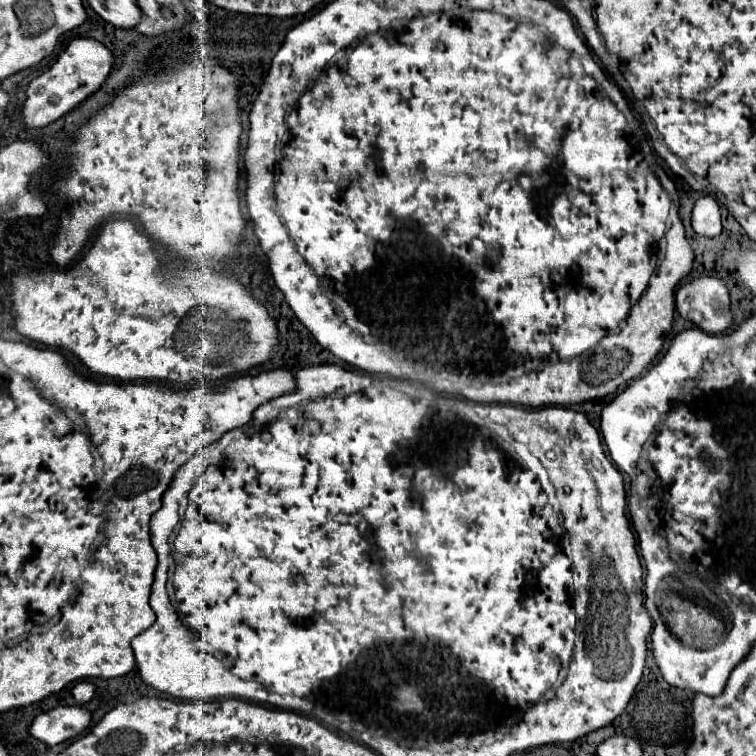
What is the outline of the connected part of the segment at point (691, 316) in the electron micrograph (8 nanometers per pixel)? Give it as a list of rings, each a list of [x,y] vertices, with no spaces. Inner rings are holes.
[[[695,276],[685,282],[675,296],[677,312],[701,330],[719,334],[731,324],[729,290],[717,276]]]

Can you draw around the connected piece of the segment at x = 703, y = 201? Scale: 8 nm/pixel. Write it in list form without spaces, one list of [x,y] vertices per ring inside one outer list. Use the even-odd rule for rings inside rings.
[[[703,196],[695,202],[695,208],[691,212],[691,226],[695,234],[705,238],[715,238],[721,234],[719,206],[711,196]]]

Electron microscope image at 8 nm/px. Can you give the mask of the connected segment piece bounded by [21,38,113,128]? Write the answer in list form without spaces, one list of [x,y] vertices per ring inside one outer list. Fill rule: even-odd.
[[[75,38],[65,52],[59,56],[59,60],[41,76],[29,82],[27,86],[27,100],[21,110],[21,120],[27,128],[43,128],[69,110],[73,110],[77,104],[81,104],[87,96],[91,96],[99,86],[105,82],[113,68],[113,54],[95,38]]]

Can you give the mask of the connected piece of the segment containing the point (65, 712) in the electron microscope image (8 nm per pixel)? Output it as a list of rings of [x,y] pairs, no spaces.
[[[57,706],[33,718],[29,734],[49,746],[61,744],[81,734],[91,722],[91,714],[83,706]]]

